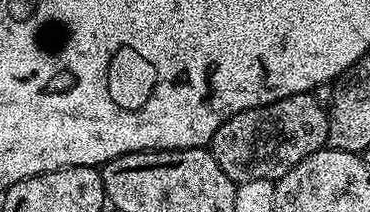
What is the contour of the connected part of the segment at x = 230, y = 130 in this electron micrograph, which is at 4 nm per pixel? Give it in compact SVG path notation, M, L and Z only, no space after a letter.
M314 92L289 95L268 105L234 113L216 129L209 150L233 182L249 179L275 181L284 177L301 159L327 145L327 109L319 106Z

